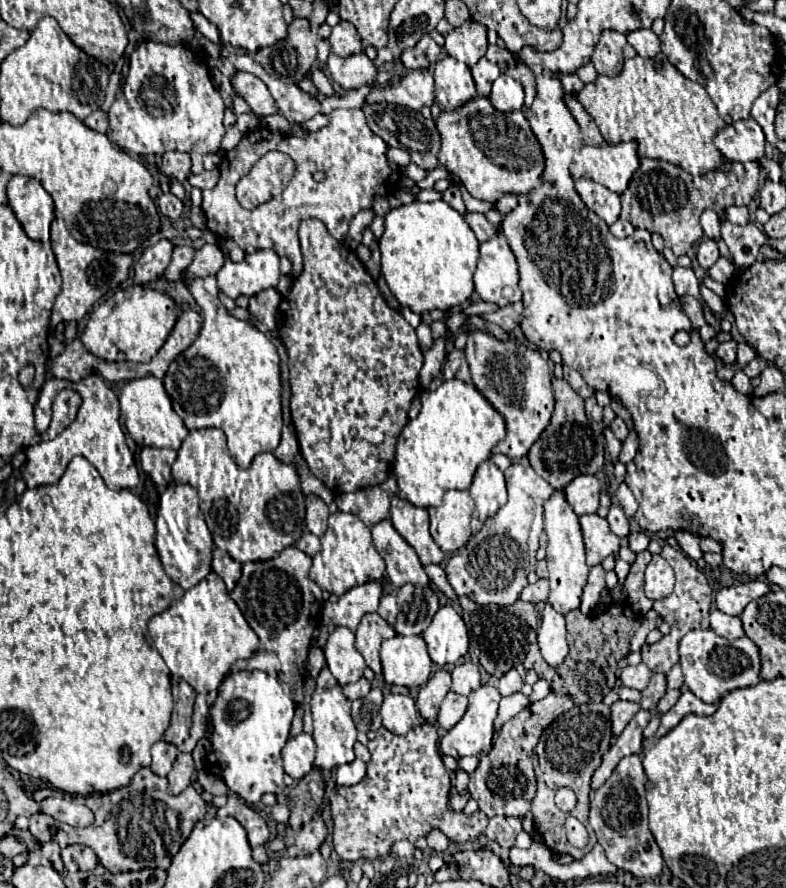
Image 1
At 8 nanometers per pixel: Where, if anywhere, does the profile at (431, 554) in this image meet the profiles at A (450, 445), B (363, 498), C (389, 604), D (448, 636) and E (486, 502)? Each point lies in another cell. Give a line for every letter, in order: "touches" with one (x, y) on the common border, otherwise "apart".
A: touches (411, 502)
B: touches (390, 504)
C: apart
D: apart
E: apart

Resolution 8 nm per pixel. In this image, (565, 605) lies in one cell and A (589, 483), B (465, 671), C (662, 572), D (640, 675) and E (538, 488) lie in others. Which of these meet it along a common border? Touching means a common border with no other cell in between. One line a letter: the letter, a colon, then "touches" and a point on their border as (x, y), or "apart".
A: touches (569, 504)
B: apart
C: apart
D: apart
E: touches (542, 510)

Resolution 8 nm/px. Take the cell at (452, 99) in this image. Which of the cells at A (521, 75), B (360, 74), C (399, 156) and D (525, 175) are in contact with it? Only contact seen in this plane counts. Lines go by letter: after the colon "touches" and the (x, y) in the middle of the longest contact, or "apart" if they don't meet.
A: apart
B: apart
C: apart
D: touches (459, 105)

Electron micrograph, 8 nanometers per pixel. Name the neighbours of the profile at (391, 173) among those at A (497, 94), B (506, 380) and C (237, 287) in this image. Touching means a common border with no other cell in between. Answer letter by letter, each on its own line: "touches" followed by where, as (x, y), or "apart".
A: apart
B: apart
C: touches (265, 247)

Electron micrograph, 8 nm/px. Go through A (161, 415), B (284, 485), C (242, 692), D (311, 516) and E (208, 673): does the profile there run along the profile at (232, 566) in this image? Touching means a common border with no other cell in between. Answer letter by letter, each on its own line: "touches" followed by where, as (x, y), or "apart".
A: apart
B: touches (229, 555)
C: apart
D: apart
E: touches (221, 578)

